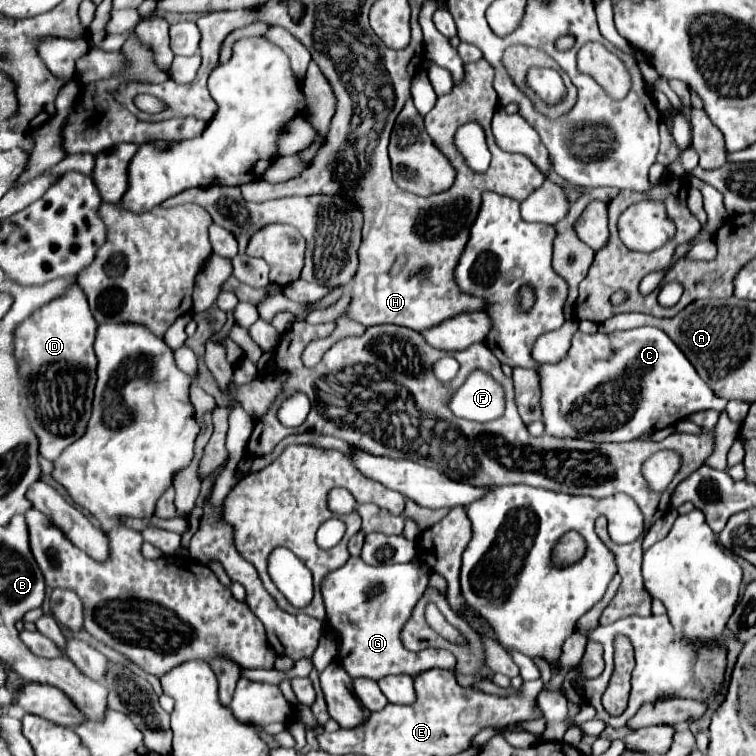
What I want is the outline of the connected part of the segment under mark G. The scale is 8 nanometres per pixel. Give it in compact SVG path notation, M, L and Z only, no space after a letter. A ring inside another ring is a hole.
M350 556L345 566L323 578L321 594L327 612L327 626L337 634L341 666L353 678L381 680L391 674L417 676L429 668L455 668L455 656L447 650L409 652L401 642L401 630L417 600L423 596L431 573L429 566L419 561L371 566L361 557Z

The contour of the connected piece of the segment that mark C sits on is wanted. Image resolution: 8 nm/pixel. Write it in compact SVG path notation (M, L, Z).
M641 326L633 330L621 330L611 334L583 334L573 336L571 350L559 364L543 364L541 376L541 408L545 434L551 436L571 436L591 442L625 442L635 440L643 434L673 426L681 418L701 412L701 410L725 410L727 402L717 398L713 390L701 380L693 364L675 346L667 334L653 326Z

